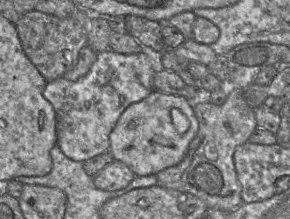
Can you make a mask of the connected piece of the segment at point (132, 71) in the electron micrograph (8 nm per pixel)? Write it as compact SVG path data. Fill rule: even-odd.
M111 49L97 53L95 62L89 72L73 82L59 77L46 83L43 95L56 112L57 145L71 160L84 162L96 155L109 151L109 135L121 114L132 103L145 98L153 90L152 54L143 50L135 54L120 54Z

